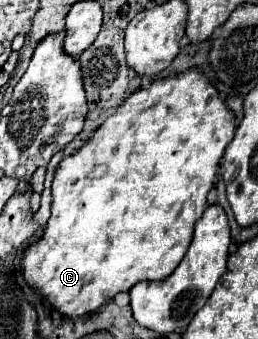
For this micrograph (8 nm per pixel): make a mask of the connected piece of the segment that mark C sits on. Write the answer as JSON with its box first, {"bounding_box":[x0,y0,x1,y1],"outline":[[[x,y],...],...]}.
{"bounding_box":[22,67,236,317],"outline":[[[190,67],[190,69],[186,69],[186,71],[182,71],[174,77],[156,79],[156,81],[150,83],[148,89],[134,91],[116,109],[116,113],[106,117],[106,121],[92,133],[92,137],[74,155],[66,155],[60,161],[60,165],[56,167],[54,181],[52,181],[52,215],[46,223],[42,239],[38,243],[34,243],[24,253],[24,259],[22,259],[22,269],[24,269],[24,277],[26,277],[28,285],[32,285],[42,297],[46,297],[50,301],[50,305],[54,309],[58,309],[62,315],[78,317],[78,315],[84,315],[84,313],[98,311],[108,299],[112,299],[120,291],[128,291],[138,281],[162,281],[162,279],[166,279],[178,267],[182,257],[186,255],[188,245],[192,241],[194,225],[202,217],[204,209],[208,207],[206,195],[214,185],[214,177],[216,177],[220,159],[224,155],[226,145],[232,141],[234,129],[236,129],[234,111],[224,103],[218,89],[210,83],[210,79],[198,67]]]}

